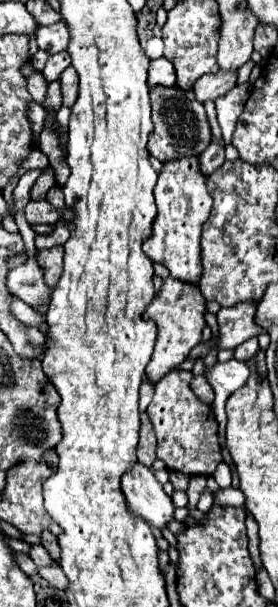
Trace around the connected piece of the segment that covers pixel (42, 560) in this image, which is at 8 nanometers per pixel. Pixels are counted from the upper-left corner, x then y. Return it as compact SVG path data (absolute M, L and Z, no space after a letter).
M35 544L35 546L31 546L31 550L29 550L29 556L31 556L31 560L33 560L37 566L49 566L49 564L57 564L55 560L51 560L51 558L49 558L47 550L45 550L41 544Z

